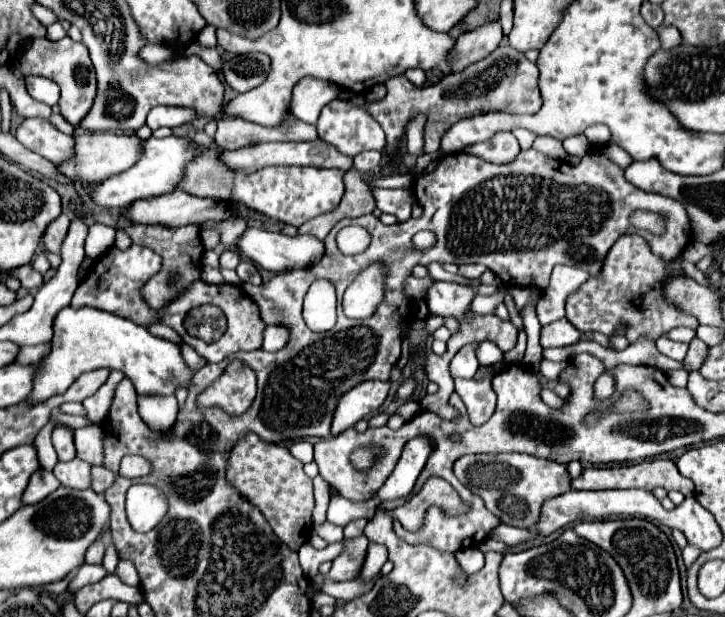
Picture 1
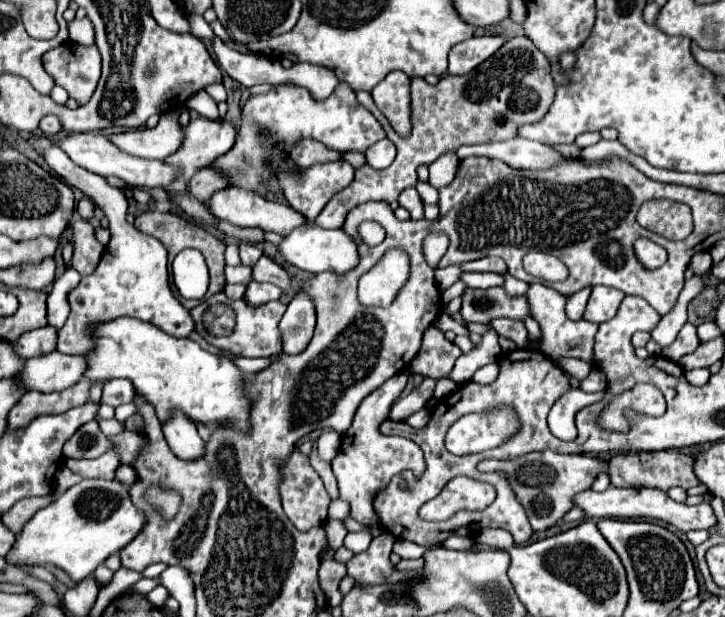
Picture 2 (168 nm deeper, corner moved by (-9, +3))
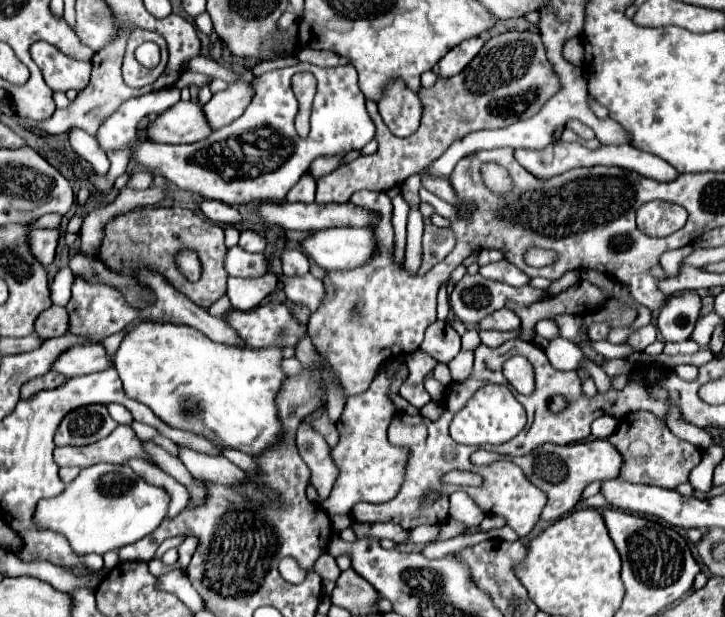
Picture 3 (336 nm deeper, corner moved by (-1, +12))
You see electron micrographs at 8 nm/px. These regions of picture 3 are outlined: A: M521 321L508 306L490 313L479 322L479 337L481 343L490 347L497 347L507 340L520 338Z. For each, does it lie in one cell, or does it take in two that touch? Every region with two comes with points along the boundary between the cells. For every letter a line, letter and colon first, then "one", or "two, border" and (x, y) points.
A: two, border (479, 328), (498, 330), (517, 328), (519, 330)

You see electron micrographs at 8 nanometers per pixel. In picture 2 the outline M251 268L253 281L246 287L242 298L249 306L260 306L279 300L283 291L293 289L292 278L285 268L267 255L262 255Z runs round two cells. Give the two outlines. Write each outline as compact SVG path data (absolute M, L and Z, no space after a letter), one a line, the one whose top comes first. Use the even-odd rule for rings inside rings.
M262 255L251 268L254 281L272 283L285 292L293 289L292 278L285 271L285 268L267 255Z
M253 280L246 287L246 292L242 299L249 306L260 306L269 301L279 300L282 292L282 289L272 283Z

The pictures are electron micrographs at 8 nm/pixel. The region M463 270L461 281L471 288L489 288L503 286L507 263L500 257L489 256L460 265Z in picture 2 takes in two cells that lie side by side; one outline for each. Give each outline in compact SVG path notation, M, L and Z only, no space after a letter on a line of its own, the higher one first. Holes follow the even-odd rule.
M489 256L475 261L468 261L460 265L463 272L490 272L505 276L507 274L507 263L500 257Z
M463 272L461 281L471 288L489 288L503 286L505 276L490 272Z

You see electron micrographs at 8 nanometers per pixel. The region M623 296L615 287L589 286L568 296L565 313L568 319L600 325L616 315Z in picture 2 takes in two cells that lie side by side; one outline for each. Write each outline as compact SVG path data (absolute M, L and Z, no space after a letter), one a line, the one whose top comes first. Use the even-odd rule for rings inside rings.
M591 286L591 295L586 306L583 320L598 324L610 321L622 304L623 292L615 287Z
M591 286L568 296L565 313L568 319L583 320L584 312L591 295Z

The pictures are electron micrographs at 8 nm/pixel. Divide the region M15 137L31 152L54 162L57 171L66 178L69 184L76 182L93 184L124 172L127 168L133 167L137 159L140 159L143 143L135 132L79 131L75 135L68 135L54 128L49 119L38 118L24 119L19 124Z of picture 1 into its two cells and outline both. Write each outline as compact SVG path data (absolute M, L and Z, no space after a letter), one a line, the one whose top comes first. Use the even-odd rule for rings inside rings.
M24 119L15 137L25 148L56 165L73 156L74 135L60 132L49 119Z
M79 131L74 135L73 156L69 160L57 164L56 169L69 184L76 182L97 183L133 167L137 159L140 159L142 143L143 141L135 132Z

